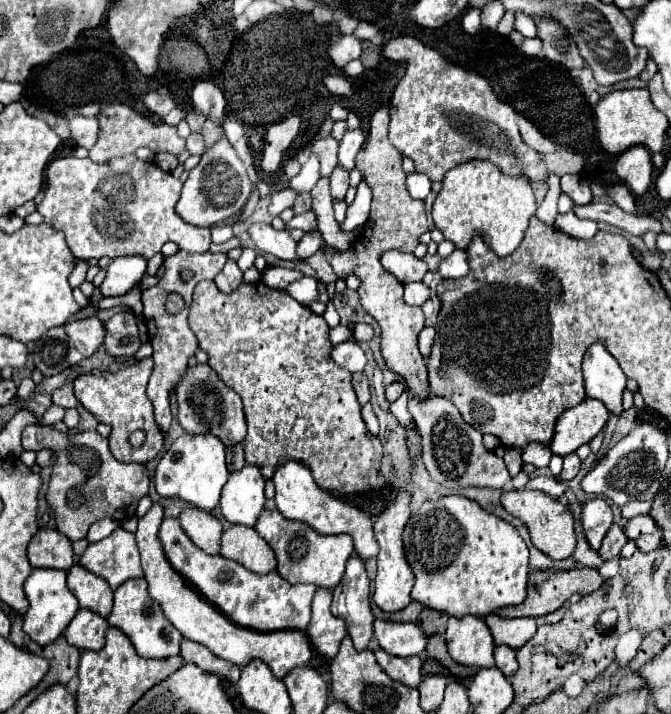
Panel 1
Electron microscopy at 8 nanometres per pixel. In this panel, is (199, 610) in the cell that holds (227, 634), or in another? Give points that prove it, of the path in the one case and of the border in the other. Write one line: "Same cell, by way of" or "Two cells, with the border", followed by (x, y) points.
Same cell, by way of (216, 619)

